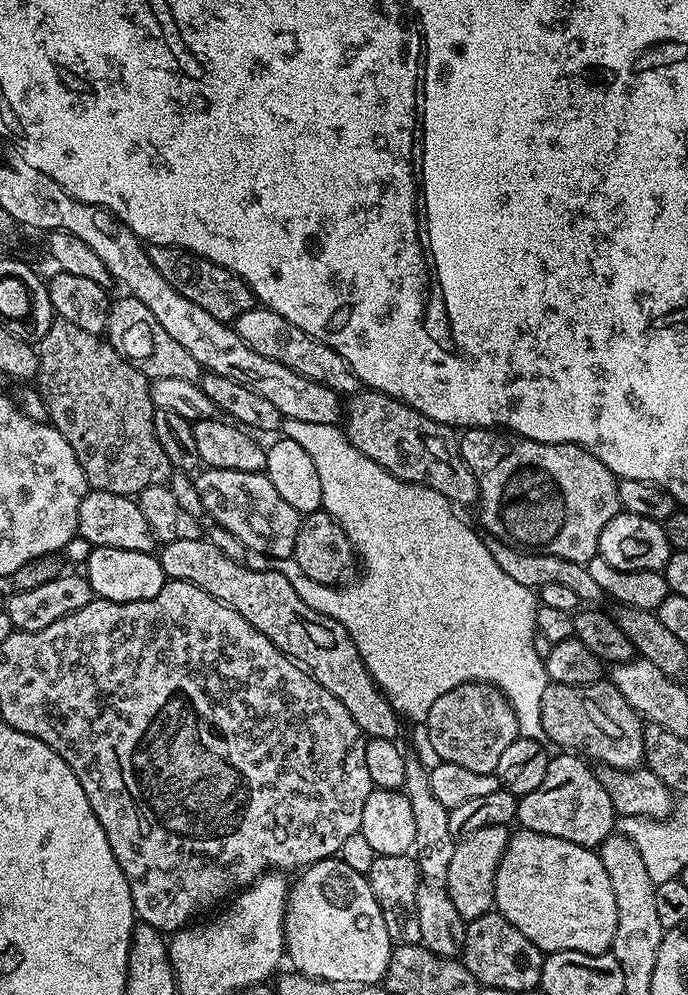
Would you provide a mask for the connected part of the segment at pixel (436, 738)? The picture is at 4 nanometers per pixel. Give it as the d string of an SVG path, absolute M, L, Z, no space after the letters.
M463 683L442 694L430 706L424 723L440 760L478 773L494 774L503 751L520 738L517 715L509 700L500 689L488 683Z

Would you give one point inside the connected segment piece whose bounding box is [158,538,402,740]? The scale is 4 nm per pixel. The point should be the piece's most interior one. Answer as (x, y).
(322, 647)

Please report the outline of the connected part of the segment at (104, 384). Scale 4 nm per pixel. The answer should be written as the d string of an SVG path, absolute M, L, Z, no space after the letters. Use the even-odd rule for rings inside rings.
M59 318L53 319L50 330L46 330L46 334L38 341L38 351L40 361L38 362L38 374L34 381L35 387L44 400L44 405L48 408L48 420L52 427L60 431L62 438L66 438L66 442L70 442L70 446L86 474L89 489L135 497L142 490L146 490L155 484L168 484L169 477L172 476L174 469L170 458L166 458L166 450L162 450L162 446L154 434L154 414L157 408L153 406L150 398L150 381L148 377L144 376L134 366L130 366L130 362L126 358L122 358L122 354L118 354L118 350L114 350L114 346L109 344L103 335L86 334L86 330L78 330L78 326Z

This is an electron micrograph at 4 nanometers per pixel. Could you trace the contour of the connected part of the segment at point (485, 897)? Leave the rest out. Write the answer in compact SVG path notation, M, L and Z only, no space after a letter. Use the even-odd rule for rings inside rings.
M505 825L486 826L457 843L454 858L450 858L447 890L454 910L462 914L465 922L493 911L496 898L496 871L508 845L510 832Z

